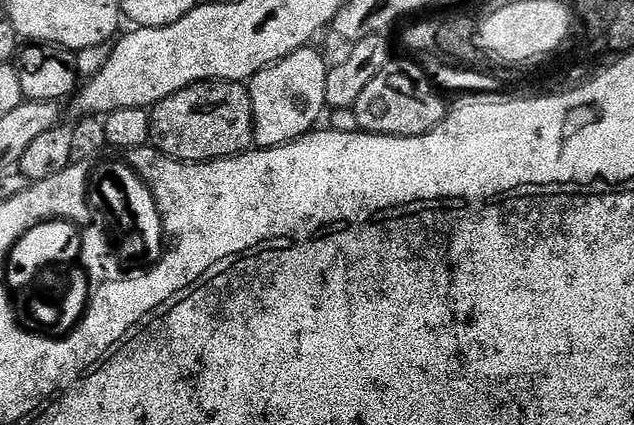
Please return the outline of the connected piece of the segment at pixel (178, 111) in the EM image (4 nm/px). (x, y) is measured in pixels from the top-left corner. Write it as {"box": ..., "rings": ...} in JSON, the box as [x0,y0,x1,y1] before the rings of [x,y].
{"box":[150,80,256,164],"rings":[[[215,80],[204,84],[193,84],[191,88],[180,90],[159,104],[150,112],[152,144],[164,156],[174,160],[184,160],[187,164],[201,164],[207,160],[224,160],[231,156],[241,156],[251,151],[254,144],[256,125],[254,111],[247,85],[242,82]]]}

